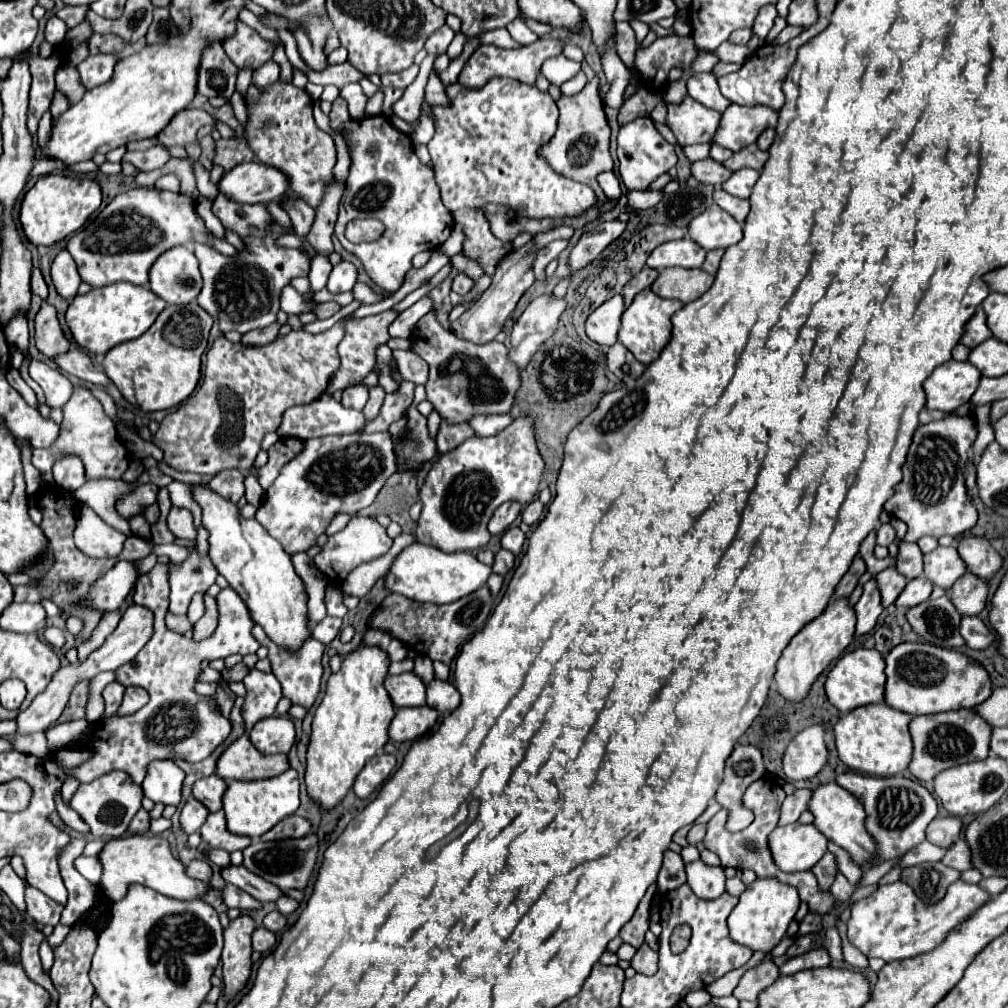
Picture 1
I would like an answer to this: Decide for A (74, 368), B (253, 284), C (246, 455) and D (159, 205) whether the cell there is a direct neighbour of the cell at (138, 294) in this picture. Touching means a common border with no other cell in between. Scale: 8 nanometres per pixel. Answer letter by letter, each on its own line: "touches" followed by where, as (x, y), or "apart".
A: touches (84, 350)
B: apart
C: apart
D: touches (120, 281)

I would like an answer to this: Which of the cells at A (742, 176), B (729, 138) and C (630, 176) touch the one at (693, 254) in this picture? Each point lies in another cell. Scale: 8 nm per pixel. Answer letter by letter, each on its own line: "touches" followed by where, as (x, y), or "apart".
A: apart
B: apart
C: apart

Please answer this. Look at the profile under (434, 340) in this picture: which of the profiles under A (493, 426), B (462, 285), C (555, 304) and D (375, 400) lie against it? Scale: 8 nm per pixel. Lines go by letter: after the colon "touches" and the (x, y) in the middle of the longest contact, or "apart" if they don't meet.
A: touches (486, 415)
B: apart
C: touches (514, 360)
D: apart

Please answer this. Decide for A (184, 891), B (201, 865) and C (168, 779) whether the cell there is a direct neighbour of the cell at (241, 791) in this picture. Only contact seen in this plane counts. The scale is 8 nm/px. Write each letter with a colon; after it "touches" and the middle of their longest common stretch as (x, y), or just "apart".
A: apart
B: apart
C: apart

